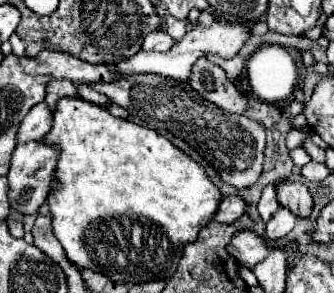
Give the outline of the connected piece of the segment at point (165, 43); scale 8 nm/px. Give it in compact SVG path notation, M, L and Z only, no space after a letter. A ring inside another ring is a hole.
M158 29L158 31L152 31L152 33L148 33L146 37L144 37L144 43L142 43L142 49L144 51L168 51L170 47L174 45L174 39L166 33L166 31L162 31L162 29Z

